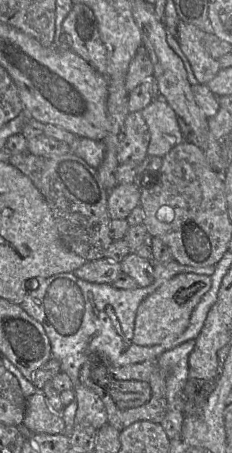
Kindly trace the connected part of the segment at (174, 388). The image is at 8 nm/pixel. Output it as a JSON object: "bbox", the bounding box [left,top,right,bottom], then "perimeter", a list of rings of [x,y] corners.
{"bbox":[158,339,196,405],"perimeter":[[[196,339],[186,341],[177,347],[165,351],[158,357],[158,363],[160,368],[165,373],[166,378],[166,405],[168,402],[173,402],[178,398],[178,393],[183,392],[186,382],[188,380],[189,373],[189,355],[194,349],[196,344]]]}

